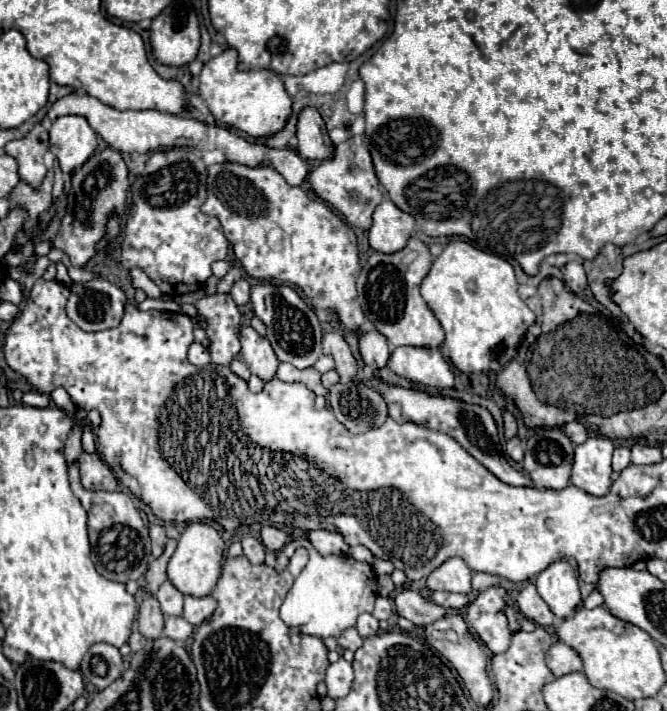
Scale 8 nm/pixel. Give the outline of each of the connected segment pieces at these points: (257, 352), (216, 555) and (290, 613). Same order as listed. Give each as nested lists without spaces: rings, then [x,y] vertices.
[[[243,326],[239,332],[239,340],[241,340],[241,358],[249,366],[251,374],[259,376],[263,382],[273,380],[277,374],[279,360],[271,350],[267,338],[259,336],[251,326]]]
[[[193,522],[185,528],[185,532],[179,538],[179,546],[167,566],[167,578],[181,594],[191,594],[195,598],[203,598],[203,596],[211,594],[217,584],[217,578],[221,572],[221,562],[223,562],[223,550],[225,550],[225,542],[211,524]]]
[[[307,538],[289,542],[277,552],[277,568],[285,568],[297,546],[305,546],[309,552],[309,562],[303,572],[293,582],[281,604],[281,620],[295,632],[327,638],[339,636],[343,630],[355,626],[357,616],[363,612],[373,612],[373,602],[377,598],[377,576],[373,568],[365,562],[357,562],[351,556],[319,556]]]

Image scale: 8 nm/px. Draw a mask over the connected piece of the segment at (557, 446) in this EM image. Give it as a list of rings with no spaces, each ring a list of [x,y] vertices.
[[[541,428],[527,440],[523,470],[537,488],[563,490],[569,484],[573,450],[573,442],[561,428]]]

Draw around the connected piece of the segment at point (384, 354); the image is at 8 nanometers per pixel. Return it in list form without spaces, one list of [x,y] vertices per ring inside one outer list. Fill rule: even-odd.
[[[377,330],[367,332],[359,338],[359,350],[361,350],[363,362],[367,366],[371,366],[373,370],[387,366],[387,360],[391,356],[391,346],[389,346],[387,338],[383,338]]]

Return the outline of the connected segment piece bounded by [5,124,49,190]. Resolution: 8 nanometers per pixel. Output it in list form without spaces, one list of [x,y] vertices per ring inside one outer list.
[[[37,124],[25,138],[13,140],[5,146],[5,152],[13,156],[19,164],[19,176],[33,190],[37,190],[47,174],[43,156],[49,150],[49,132],[43,124]]]

